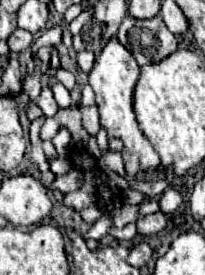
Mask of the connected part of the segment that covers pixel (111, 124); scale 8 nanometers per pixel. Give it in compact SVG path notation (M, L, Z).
M116 37L106 43L102 53L96 57L94 69L88 75L88 83L96 95L96 105L100 111L102 129L106 129L108 137L116 137L124 143L122 161L124 161L126 175L136 175L136 173L142 173L146 169L156 169L160 165L158 153L154 151L150 141L140 131L140 127L136 123L136 115L132 111L132 91L134 91L134 85L138 81L138 75L140 75L140 67L136 63L136 59L132 57L132 53L128 53L126 47L120 45L120 41Z

